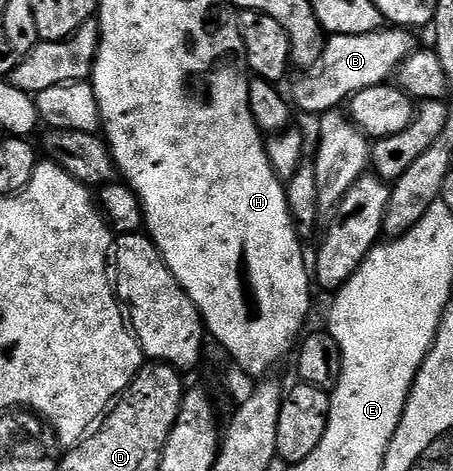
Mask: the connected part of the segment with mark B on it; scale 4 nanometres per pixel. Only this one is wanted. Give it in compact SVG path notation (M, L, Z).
M383 29L380 31L373 31L372 33L364 33L363 35L330 35L329 38L325 40L322 51L316 58L305 68L306 71L298 80L294 83L294 99L292 95L292 103L295 108L298 107L302 111L318 111L317 113L325 113L328 111L333 111L335 109L341 108L343 104L349 100L350 96L356 94L360 89L368 89L372 85L380 85L381 83L387 82L397 72L398 67L403 63L404 60L410 56L410 52L415 50L416 43L409 30L406 29Z

